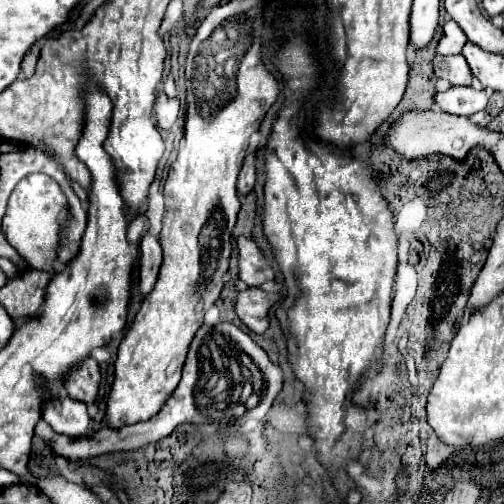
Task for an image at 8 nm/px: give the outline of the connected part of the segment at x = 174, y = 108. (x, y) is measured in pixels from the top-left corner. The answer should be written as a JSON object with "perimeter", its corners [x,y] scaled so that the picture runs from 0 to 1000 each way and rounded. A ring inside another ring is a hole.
{"perimeter":[[[317,181],[313,196],[306,204],[306,224],[310,224],[313,252],[325,256],[325,260],[337,260],[341,248],[349,244],[349,236],[353,236],[353,216],[357,216],[353,196],[337,196],[337,192],[325,188],[325,181]]]}

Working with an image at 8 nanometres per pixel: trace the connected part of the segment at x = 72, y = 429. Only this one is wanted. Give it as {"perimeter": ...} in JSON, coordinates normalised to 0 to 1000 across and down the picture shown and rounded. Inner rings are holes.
{"perimeter":[[[131,784],[111,792],[111,796],[99,796],[91,804],[91,812],[83,815],[83,831],[95,835],[95,843],[111,859],[131,863],[139,871],[159,871],[159,867],[183,863],[171,804],[143,796]]]}

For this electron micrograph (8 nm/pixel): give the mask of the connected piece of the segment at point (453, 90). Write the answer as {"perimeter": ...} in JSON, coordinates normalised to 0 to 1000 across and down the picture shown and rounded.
{"perimeter":[[[893,173],[881,185],[865,185],[861,204],[869,204],[881,224],[929,232],[956,220],[968,200],[964,181],[944,181],[940,173]]]}

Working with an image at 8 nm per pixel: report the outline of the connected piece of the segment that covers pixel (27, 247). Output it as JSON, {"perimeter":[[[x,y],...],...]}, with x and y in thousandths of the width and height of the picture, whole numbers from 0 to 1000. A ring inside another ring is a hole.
{"perimeter":[[[56,347],[20,387],[16,415],[4,438],[4,462],[12,478],[36,498],[60,534],[107,542],[111,494],[119,474],[119,454],[131,438],[131,399],[127,383],[95,347]]]}

